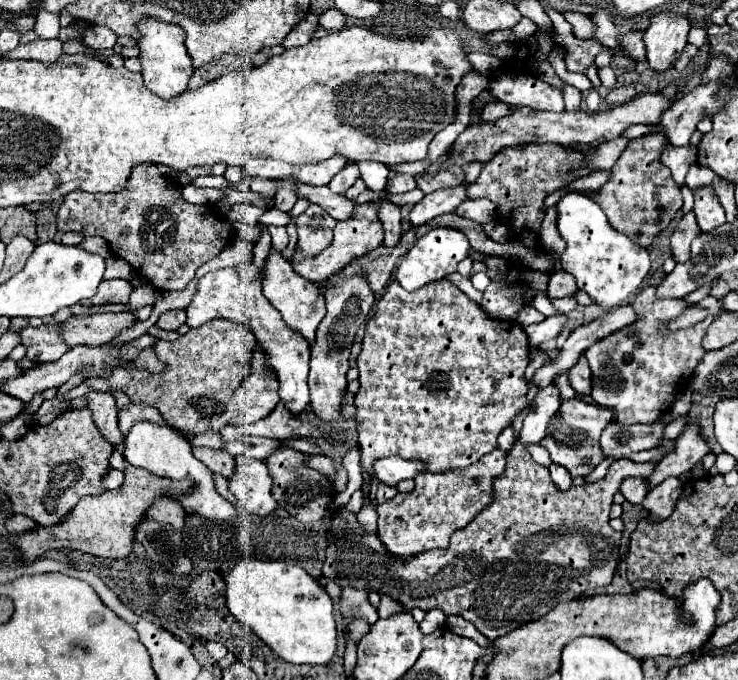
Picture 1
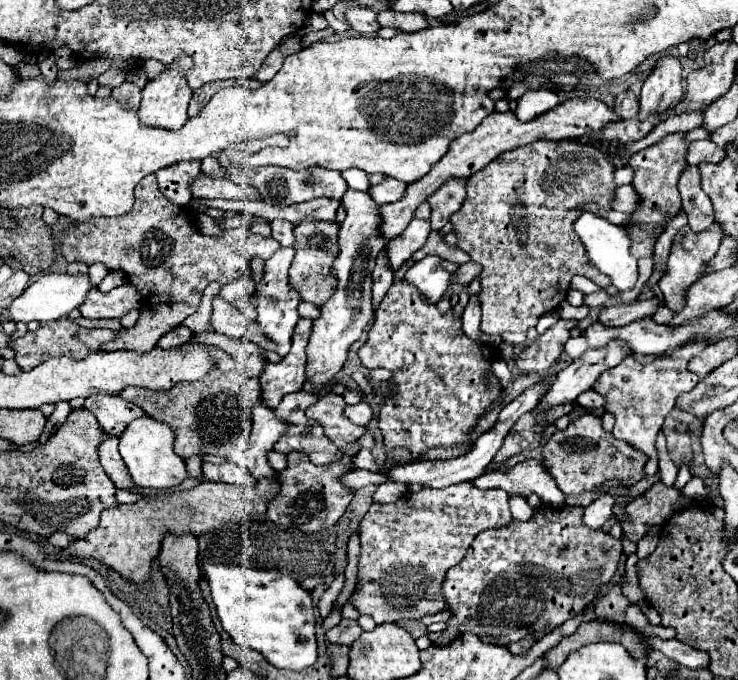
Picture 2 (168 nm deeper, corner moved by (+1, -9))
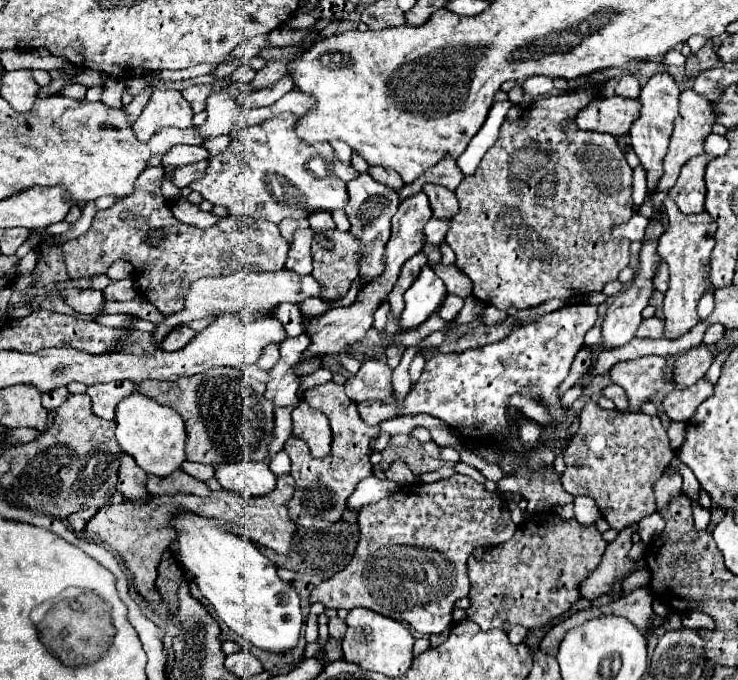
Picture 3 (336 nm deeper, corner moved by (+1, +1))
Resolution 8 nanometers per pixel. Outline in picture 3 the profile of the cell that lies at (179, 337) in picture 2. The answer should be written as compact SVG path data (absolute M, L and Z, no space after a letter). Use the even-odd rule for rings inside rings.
M176 327L168 333L168 337L162 341L162 349L164 351L178 351L182 347L188 345L190 339L196 337L196 331L188 329L188 327Z

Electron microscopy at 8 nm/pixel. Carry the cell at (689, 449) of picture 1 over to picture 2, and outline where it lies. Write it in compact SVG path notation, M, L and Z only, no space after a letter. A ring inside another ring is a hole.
M656 481L646 493L638 495L628 507L628 521L622 523L624 537L638 541L646 533L646 525L664 525L674 513L674 504L679 500L681 491Z

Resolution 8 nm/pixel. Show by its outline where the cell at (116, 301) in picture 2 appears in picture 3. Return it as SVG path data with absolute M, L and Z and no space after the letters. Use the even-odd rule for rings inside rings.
M62 289L60 297L76 311L82 315L92 315L98 313L102 303L104 303L104 295L98 289Z

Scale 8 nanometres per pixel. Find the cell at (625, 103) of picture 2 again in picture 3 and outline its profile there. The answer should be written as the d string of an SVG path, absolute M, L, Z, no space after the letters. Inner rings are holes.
M624 75L616 85L616 95L622 97L638 97L640 95L640 83L634 75Z

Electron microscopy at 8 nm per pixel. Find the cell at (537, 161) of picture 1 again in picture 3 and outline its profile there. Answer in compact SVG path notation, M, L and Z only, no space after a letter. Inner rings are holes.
M596 85L578 87L578 89L568 91L566 95L560 93L560 95L548 95L548 97L534 99L534 103L524 107L522 115L516 121L504 119L504 123L500 127L498 141L484 153L476 173L470 175L466 181L462 181L458 185L456 197L460 201L460 213L450 219L450 231L446 235L446 243L456 253L456 267L470 277L470 281L474 285L472 295L478 301L490 303L490 305L494 305L502 311L506 311L508 307L516 307L520 311L520 309L540 305L548 299L570 299L570 297L578 297L578 295L588 295L588 293L594 293L594 291L602 291L604 285L608 281L614 281L618 277L618 273L630 263L630 241L622 241L622 239L614 237L610 233L610 229L614 229L614 225L626 223L636 211L636 207L632 203L632 169L626 163L624 151L618 147L616 137L606 135L606 133L582 131L574 123L578 111L584 109L586 105L590 105L590 101L596 101L596 99L598 99L598 87Z

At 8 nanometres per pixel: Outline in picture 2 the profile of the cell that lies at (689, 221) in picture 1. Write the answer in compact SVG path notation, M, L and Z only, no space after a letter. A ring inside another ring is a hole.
M688 225L682 227L674 241L672 241L672 249L670 249L670 257L668 257L668 269L666 275L658 281L658 287L664 293L664 303L674 311L680 313L684 309L684 299L686 299L686 291L688 287L698 279L700 275L700 265L708 259L712 259L718 251L722 239L722 231L704 231L704 233L694 233Z

